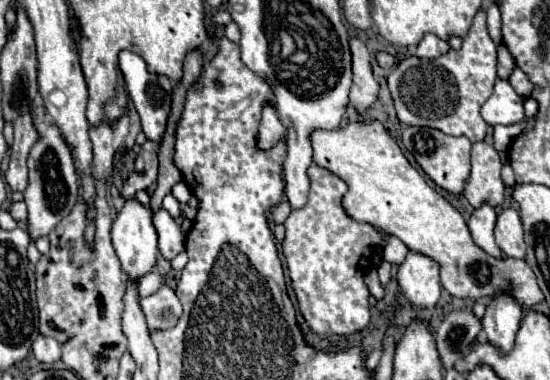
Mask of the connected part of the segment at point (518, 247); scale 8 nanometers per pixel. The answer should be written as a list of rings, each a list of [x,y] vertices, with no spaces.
[[[501,209],[495,225],[495,241],[499,249],[511,259],[525,259],[523,225],[515,209]]]

